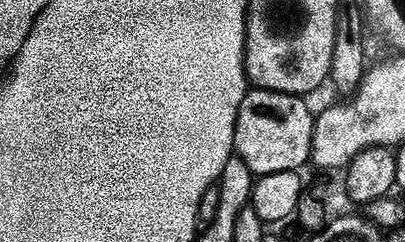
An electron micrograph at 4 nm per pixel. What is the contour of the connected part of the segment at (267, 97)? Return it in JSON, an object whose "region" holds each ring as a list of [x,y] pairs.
{"region":[[[249,90],[248,96],[238,109],[236,122],[235,154],[253,173],[253,176],[273,175],[287,171],[299,172],[300,167],[308,167],[312,157],[312,134],[316,128],[314,111],[307,107],[305,100],[299,95],[283,95],[277,91]]]}

